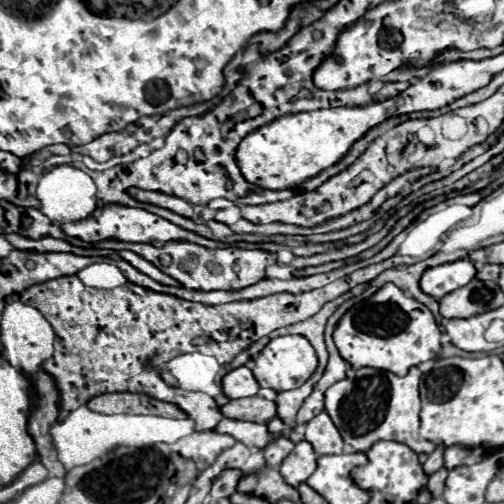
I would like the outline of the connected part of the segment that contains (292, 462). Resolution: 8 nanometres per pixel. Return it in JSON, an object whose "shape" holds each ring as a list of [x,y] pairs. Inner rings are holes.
{"shape":[[[301,441],[289,453],[285,463],[281,463],[279,471],[289,485],[297,487],[299,483],[307,481],[315,469],[317,469],[317,455],[313,451],[313,445],[309,441]]]}

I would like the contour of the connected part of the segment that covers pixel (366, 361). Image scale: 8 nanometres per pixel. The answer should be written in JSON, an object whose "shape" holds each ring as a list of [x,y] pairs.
{"shape":[[[387,283],[373,297],[369,297],[367,301],[351,307],[341,317],[341,321],[337,323],[333,339],[335,339],[335,345],[337,345],[339,353],[341,353],[341,357],[345,361],[349,361],[351,367],[355,367],[355,369],[359,369],[359,367],[373,367],[373,369],[391,371],[395,375],[407,375],[407,371],[411,367],[437,357],[439,351],[441,351],[441,329],[439,329],[433,313],[423,303],[419,303],[411,295],[403,293],[393,283]]]}

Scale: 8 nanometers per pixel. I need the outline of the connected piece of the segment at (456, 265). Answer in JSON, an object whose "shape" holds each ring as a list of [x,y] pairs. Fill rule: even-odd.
{"shape":[[[469,259],[437,265],[423,273],[421,289],[431,297],[441,299],[451,291],[465,287],[469,281],[475,279],[475,275],[477,275],[477,269]]]}

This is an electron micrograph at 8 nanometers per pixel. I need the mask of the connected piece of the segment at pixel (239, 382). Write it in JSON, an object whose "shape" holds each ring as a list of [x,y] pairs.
{"shape":[[[237,367],[223,377],[223,393],[229,399],[253,397],[253,395],[257,395],[257,391],[259,391],[259,383],[253,377],[251,369],[247,369],[247,367]]]}

